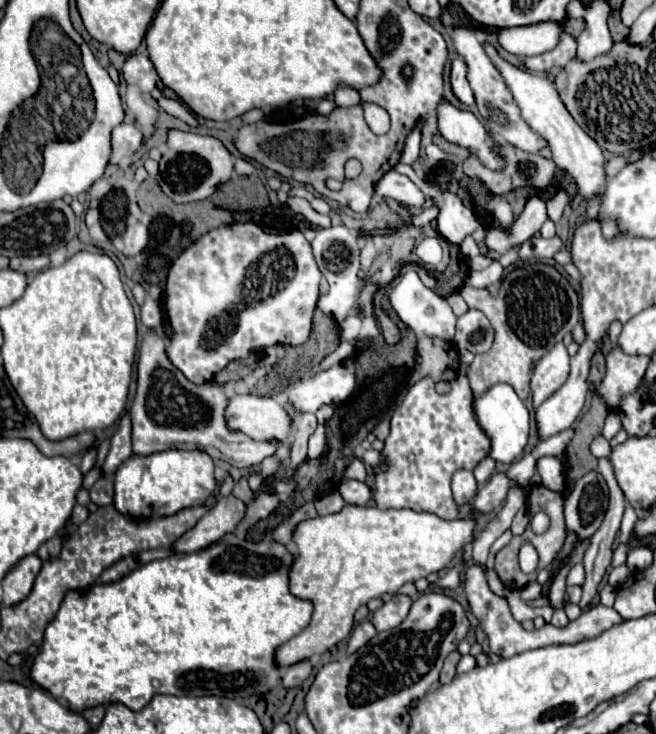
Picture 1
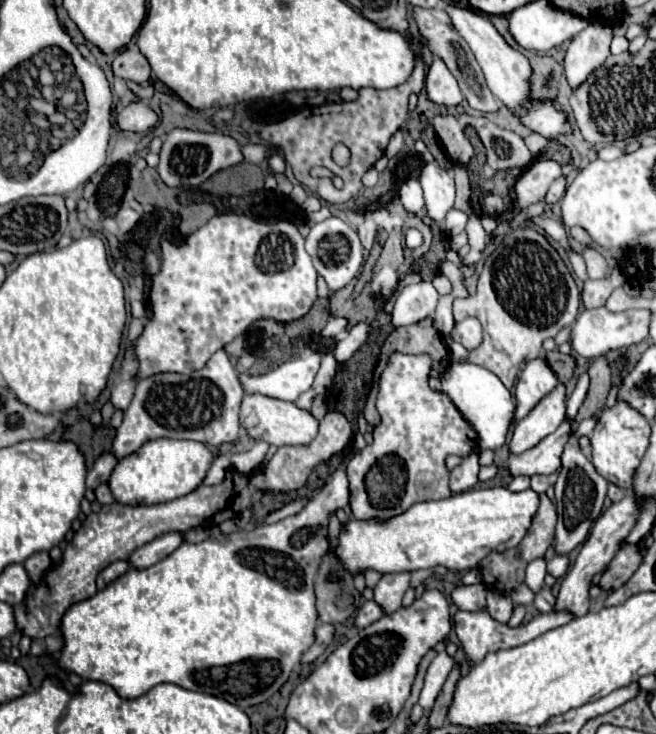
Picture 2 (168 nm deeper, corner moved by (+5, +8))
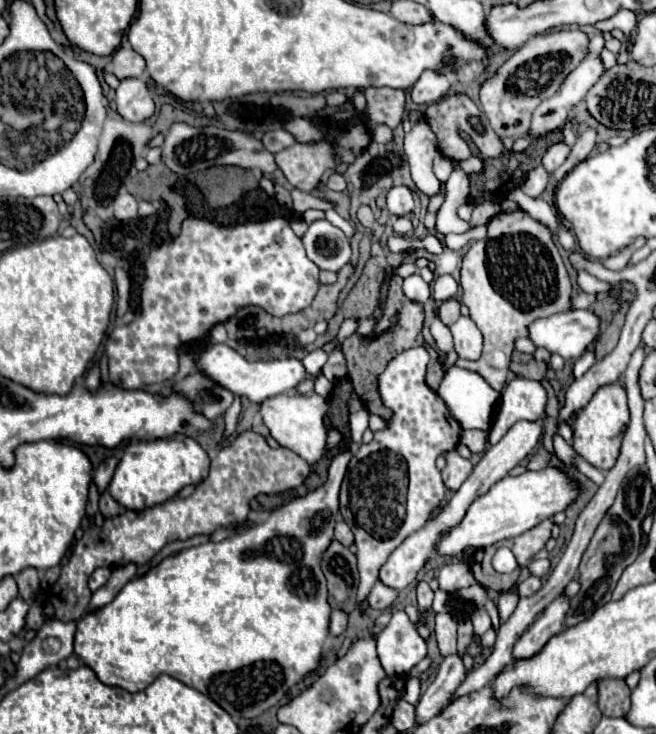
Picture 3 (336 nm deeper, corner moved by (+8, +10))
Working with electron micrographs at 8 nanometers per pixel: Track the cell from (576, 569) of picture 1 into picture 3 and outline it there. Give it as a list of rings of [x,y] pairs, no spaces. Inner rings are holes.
[[[534,558],[534,560],[528,562],[526,568],[528,568],[528,572],[530,572],[532,576],[542,578],[542,576],[548,574],[548,570],[550,570],[550,560],[538,560],[538,558]]]

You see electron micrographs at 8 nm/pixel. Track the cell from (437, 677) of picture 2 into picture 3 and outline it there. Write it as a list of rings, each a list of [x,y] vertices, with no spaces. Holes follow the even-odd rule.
[[[418,678],[408,680],[402,698],[404,698],[408,704],[416,704],[416,702],[418,702],[418,696],[420,696],[420,680],[418,680]]]

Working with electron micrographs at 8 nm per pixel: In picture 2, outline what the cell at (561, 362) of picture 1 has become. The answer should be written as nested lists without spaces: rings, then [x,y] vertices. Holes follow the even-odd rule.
[[[537,356],[535,360],[527,362],[525,368],[519,372],[517,388],[515,388],[515,422],[531,412],[531,408],[557,386],[557,376],[545,356]]]

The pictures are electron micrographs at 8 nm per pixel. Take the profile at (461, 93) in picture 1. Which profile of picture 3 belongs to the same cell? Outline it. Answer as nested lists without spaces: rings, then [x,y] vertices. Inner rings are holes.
[[[432,70],[424,72],[418,82],[412,88],[412,102],[426,106],[426,104],[434,104],[440,98],[444,98],[448,94],[450,82],[444,74],[436,74]]]

